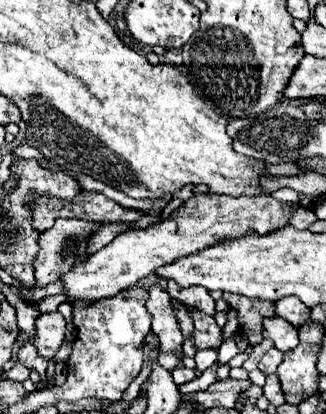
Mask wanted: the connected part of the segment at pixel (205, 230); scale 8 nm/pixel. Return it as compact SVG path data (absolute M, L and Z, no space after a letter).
M224 194L193 195L169 218L161 218L159 222L141 230L121 232L119 236L115 236L113 242L91 254L87 260L77 260L71 272L61 276L61 280L65 282L69 298L99 300L105 296L115 296L123 288L129 288L137 284L137 280L155 272L159 266L199 252L199 248L219 244L219 240L235 240L247 230L261 236L273 230L281 230L289 226L289 218L297 208L297 202L287 204L275 200L269 194L239 197Z

